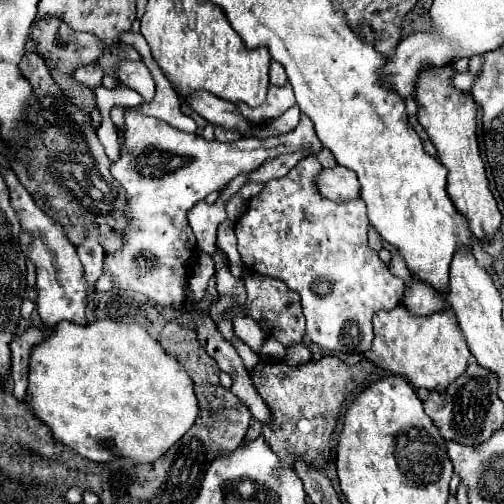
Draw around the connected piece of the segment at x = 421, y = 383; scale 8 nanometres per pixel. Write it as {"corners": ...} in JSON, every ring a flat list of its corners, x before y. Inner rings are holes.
{"corners":[[404,305,392,311,378,311,372,319,374,341,364,353,368,361,376,367,404,377,412,387,426,387,428,391,444,393,450,383,454,383,468,367,470,349,458,329,456,315,452,311,432,313,428,317,410,315]]}

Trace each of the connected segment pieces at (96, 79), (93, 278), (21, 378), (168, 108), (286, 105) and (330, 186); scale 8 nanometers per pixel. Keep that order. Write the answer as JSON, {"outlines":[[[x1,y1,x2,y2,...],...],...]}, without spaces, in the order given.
{"outlines":[[[90,63,88,67,76,69,72,77,74,77,74,81,78,81,78,83,82,83,82,85,90,87,90,89,94,89,94,87,98,87,98,85,102,83,104,73,102,73,102,69,100,69,100,65,98,65,98,63]],[[90,225,90,235,88,239,78,247,78,257,84,265,86,281,88,285,94,285,102,273,102,263,104,263,104,249,98,245,98,229,96,225]],[[30,327,22,335,18,335,10,343,12,351,12,371,10,377,14,381,14,397,22,403,26,403,26,391,28,391,28,363,30,363,30,351,44,339,42,329]],[[152,63,152,69,148,69,148,71,156,81,156,95,154,95,152,103,140,105,138,111,158,117,158,119,164,119,168,125,172,125,176,129,190,131,190,133,196,131,194,119,180,111,180,99,178,99,176,91,172,89,172,85,168,83,168,79,164,77,164,73,160,71,160,67,156,67,156,63]],[[286,83,284,87,268,87,268,97,266,101,252,109,252,107,244,107,244,105,238,105,240,111,252,121,252,123,258,123,262,119,276,119,280,117,284,111,288,111,292,105,296,105,294,101,294,91,292,91,292,85]],[[340,165,332,169,322,169,322,173,316,179,316,185,320,195,324,195,330,201,352,201,360,197,356,173]]]}

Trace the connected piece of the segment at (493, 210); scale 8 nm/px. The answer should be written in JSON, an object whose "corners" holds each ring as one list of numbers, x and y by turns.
{"corners":[[450,63,442,67,428,67,424,69,416,79,416,91,414,99,418,103,418,123,424,127,428,137,432,139,440,163,448,169,448,195,452,203,456,203,458,211,470,219,470,229,476,237,492,237,498,231,498,225,502,221,502,215,498,211,496,199,490,193,484,161,480,157,478,149,478,137,476,137,476,115,478,105,472,99,470,93,458,91,452,85,456,71]]}

